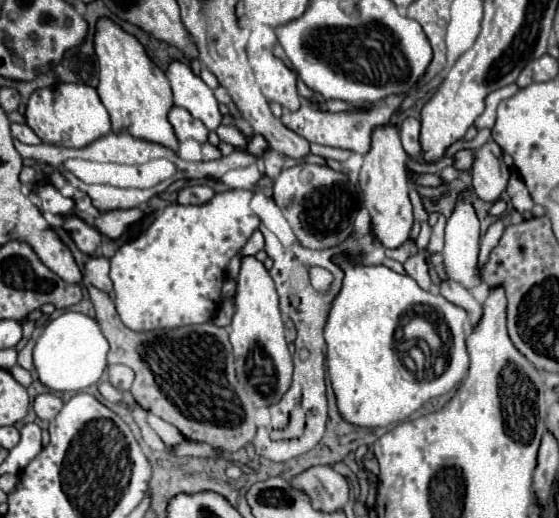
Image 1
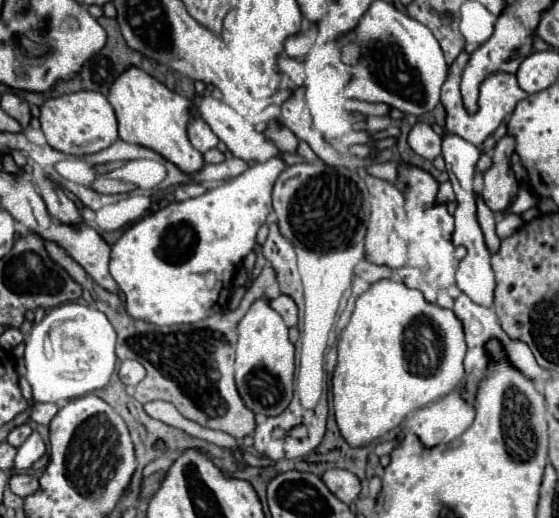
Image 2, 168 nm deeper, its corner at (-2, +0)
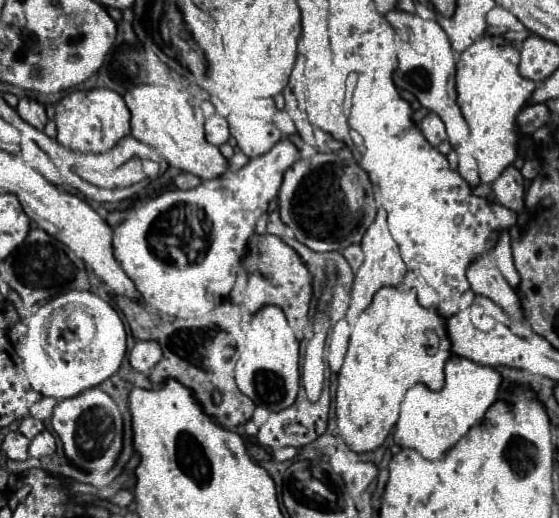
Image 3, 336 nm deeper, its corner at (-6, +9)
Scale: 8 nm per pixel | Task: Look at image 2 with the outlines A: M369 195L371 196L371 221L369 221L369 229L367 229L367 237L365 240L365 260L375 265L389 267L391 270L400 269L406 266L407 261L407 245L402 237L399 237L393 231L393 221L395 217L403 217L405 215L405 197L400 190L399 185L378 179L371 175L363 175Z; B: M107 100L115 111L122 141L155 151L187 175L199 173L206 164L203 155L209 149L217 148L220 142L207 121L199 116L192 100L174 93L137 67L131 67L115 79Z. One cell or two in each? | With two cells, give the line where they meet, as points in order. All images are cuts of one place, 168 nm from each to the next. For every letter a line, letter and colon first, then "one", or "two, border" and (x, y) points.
A: one
B: two, border (200, 116), (187, 126), (186, 131), (190, 142), (203, 154)

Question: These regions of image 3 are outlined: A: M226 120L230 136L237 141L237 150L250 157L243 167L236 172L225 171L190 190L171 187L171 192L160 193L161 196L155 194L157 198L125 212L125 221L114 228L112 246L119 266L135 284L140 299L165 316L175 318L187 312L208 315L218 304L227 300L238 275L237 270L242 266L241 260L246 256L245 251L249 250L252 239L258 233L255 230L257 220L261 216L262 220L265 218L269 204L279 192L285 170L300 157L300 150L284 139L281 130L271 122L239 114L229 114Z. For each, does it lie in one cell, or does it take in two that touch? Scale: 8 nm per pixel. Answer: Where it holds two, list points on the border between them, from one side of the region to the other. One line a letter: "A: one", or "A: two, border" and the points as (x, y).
A: two, border (283, 139), (277, 141), (267, 151), (250, 157)

